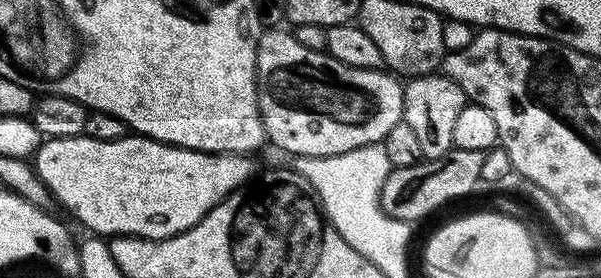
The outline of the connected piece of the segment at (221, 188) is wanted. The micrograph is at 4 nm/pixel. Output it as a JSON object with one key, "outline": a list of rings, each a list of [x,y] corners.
{"outline":[[[129,134],[123,140],[115,140],[114,142],[98,142],[89,136],[71,136],[70,138],[51,138],[45,139],[40,147],[36,149],[34,157],[34,167],[37,174],[42,178],[42,182],[52,191],[53,201],[57,205],[61,204],[66,211],[72,216],[77,216],[86,227],[89,233],[95,234],[100,238],[111,238],[113,236],[144,236],[148,240],[161,240],[167,236],[178,234],[182,230],[186,230],[190,226],[194,226],[207,212],[214,206],[218,206],[230,193],[247,184],[254,175],[252,169],[253,157],[248,154],[239,152],[199,152],[198,150],[190,150],[189,148],[179,148],[173,144],[163,144],[157,140],[149,140],[146,136],[137,136]]]}

